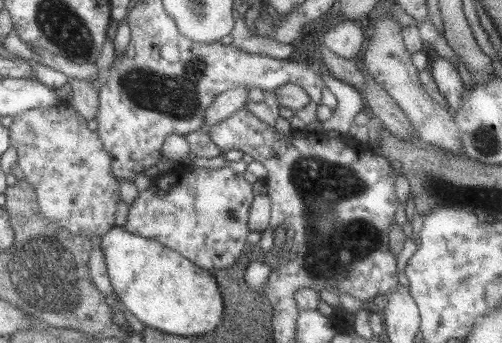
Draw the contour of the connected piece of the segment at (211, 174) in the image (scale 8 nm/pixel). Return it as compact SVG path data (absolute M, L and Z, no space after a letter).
M195 166L190 172L182 174L176 170L174 174L162 174L153 178L146 190L140 190L138 197L129 206L128 221L124 225L130 232L157 240L165 247L178 251L204 270L217 271L232 266L246 246L249 231L249 210L255 192L252 185L244 179L244 173L236 173L232 168L207 169Z

